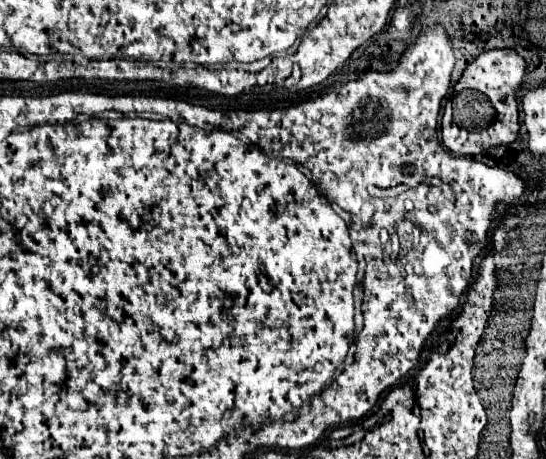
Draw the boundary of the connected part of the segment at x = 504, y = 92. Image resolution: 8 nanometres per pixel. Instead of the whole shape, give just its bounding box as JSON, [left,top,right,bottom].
[441,49,527,155]

